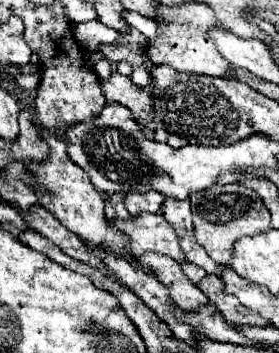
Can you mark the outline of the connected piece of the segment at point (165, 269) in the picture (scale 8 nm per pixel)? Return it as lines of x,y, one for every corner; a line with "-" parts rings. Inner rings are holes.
142,254
138,260
142,264
148,264
152,268
152,274
170,288
170,296
184,312
198,312
202,306
210,304
206,294
202,294
202,290
198,290
198,286
188,280
174,258
164,254

